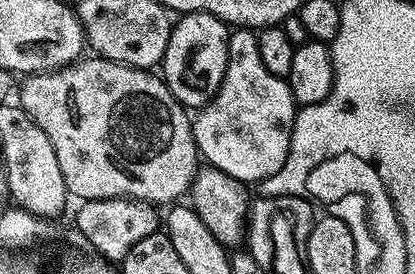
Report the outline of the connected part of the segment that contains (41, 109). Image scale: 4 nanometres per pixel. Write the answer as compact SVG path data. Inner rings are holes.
M48 69L38 73L31 73L26 76L23 88L19 91L18 102L26 111L29 118L49 137L49 145L53 145L53 153L57 153L57 165L61 165L61 177L65 177L65 185L72 196L76 195L76 200L86 201L88 199L117 199L128 197L131 199L141 199L152 205L159 203L174 204L188 192L192 180L197 174L197 161L199 162L199 148L195 145L195 135L191 131L192 120L188 112L175 102L166 82L158 74L153 73L149 79L55 79L55 69ZM163 155L167 155L168 161L159 164Z

